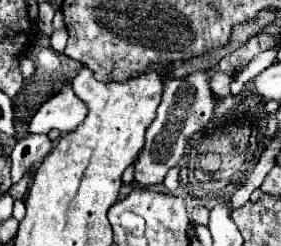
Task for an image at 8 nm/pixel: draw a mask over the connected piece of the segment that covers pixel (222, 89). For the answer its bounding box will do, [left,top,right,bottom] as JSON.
[211,74,231,96]

